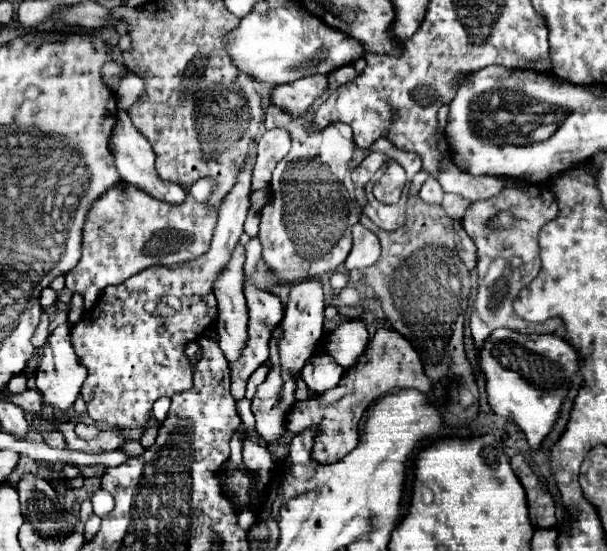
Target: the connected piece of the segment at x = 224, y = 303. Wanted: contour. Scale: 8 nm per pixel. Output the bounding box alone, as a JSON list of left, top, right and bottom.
[213,246,247,362]

